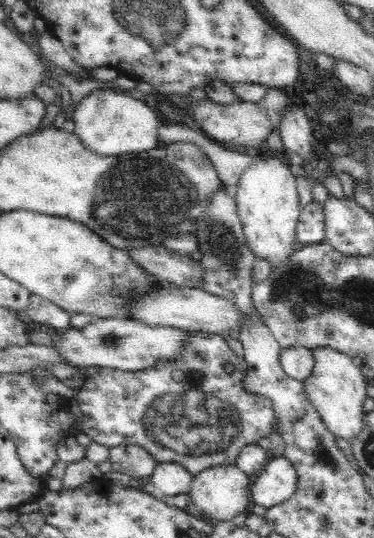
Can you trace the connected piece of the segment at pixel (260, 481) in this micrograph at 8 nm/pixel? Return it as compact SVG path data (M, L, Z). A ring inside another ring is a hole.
M285 456L269 457L250 487L250 500L271 508L285 502L296 491L298 476L293 463Z

